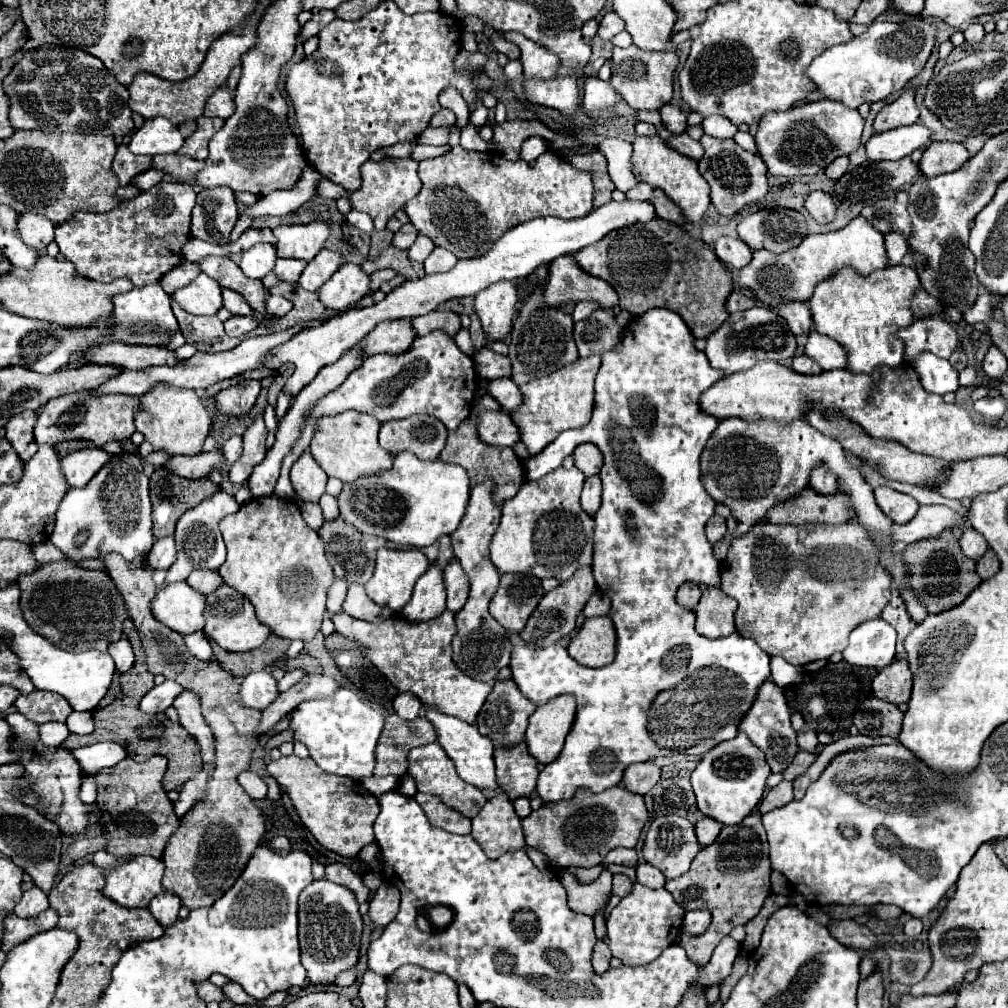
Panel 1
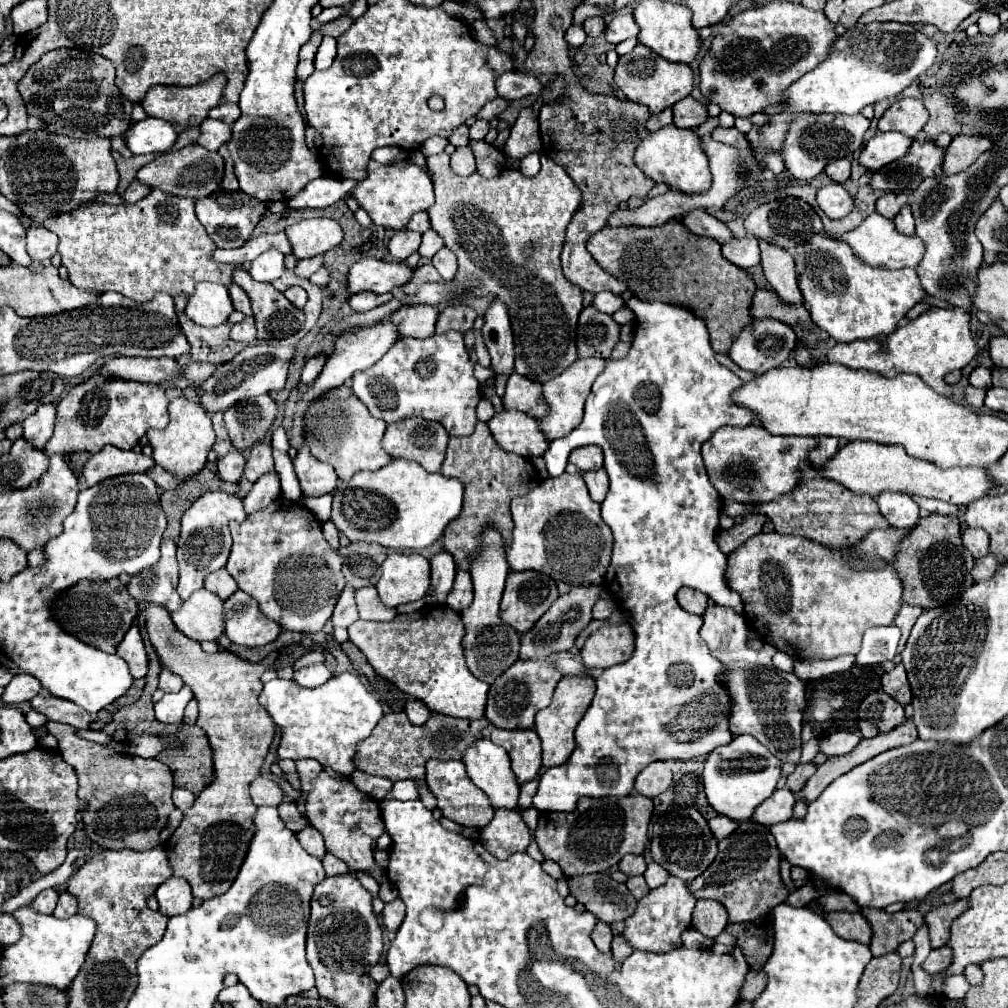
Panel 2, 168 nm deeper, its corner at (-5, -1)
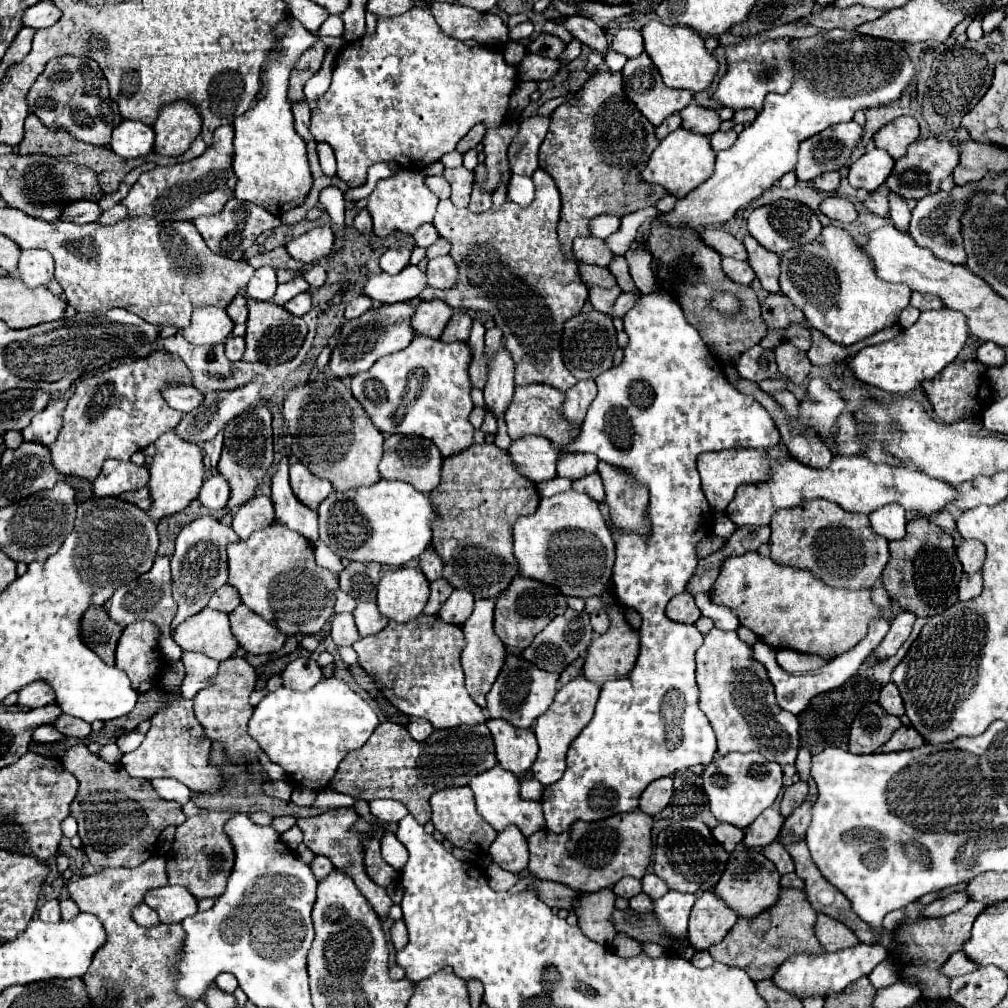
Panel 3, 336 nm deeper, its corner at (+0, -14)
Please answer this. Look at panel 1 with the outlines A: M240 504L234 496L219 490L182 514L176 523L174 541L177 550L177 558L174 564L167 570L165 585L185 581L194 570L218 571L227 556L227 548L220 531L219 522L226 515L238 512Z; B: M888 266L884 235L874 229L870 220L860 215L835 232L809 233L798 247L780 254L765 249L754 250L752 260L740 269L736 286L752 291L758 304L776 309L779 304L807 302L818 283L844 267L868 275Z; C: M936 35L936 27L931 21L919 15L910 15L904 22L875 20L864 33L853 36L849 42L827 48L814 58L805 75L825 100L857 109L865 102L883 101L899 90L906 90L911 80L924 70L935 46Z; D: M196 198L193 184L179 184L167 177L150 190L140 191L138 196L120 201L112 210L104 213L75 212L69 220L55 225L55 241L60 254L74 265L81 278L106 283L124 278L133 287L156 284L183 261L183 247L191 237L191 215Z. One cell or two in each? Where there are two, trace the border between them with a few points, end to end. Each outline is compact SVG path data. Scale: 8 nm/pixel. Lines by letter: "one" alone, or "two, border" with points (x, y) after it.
A: one
B: one
C: one
D: one

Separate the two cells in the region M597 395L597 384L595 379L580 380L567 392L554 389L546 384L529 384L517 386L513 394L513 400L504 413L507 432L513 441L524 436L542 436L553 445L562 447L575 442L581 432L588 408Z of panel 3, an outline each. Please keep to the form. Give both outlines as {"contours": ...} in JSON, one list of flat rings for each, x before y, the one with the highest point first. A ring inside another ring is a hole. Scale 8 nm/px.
{"contours":[[[595,379,580,380,565,393,562,415,569,423,581,425,596,395]],[[533,383,517,386,512,403,507,412,504,413,504,420,508,426,507,432,511,440,518,441,524,436,542,436,559,449,575,442,581,432,581,425,569,423,562,415,565,398,565,392,546,384]]]}

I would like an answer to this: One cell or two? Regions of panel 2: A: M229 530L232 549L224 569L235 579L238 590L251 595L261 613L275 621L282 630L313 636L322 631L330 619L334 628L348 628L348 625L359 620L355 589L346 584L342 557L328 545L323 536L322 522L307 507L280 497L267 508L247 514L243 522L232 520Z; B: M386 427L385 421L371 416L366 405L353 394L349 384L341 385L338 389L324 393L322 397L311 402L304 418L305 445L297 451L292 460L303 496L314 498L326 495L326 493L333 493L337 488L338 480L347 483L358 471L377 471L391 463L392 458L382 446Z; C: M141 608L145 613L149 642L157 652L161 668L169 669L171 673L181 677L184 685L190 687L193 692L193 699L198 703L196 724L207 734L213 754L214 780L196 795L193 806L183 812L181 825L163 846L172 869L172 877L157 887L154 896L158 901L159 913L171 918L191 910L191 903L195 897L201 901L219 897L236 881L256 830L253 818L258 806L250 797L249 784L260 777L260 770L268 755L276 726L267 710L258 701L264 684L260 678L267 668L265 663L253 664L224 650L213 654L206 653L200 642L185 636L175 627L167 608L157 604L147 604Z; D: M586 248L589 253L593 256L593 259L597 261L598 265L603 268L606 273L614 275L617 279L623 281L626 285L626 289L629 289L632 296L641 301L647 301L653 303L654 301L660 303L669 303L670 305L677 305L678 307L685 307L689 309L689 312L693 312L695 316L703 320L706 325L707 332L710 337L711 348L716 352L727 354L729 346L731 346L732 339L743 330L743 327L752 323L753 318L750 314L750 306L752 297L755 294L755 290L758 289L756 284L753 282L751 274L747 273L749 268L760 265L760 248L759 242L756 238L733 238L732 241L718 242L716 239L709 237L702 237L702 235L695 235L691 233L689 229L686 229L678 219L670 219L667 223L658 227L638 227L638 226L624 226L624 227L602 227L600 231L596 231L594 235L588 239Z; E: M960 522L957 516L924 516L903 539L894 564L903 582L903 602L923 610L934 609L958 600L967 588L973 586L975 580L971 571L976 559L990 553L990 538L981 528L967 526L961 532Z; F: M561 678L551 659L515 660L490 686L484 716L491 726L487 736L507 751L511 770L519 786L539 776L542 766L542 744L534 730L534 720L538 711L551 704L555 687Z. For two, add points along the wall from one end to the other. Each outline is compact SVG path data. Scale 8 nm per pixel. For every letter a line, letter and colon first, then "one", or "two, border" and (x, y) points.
A: two, border (346, 584), (336, 599), (331, 618)
B: two, border (305, 444), (314, 456), (327, 462), (332, 467), (338, 479)
C: two, border (172, 877), (177, 876), (185, 879), (194, 897)
D: two, border (721, 243), (721, 253), (730, 262), (746, 270)
E: two, border (962, 532), (962, 546), (975, 559)
F: two, border (491, 727), (494, 725), (498, 728), (518, 728), (523, 730), (533, 728)

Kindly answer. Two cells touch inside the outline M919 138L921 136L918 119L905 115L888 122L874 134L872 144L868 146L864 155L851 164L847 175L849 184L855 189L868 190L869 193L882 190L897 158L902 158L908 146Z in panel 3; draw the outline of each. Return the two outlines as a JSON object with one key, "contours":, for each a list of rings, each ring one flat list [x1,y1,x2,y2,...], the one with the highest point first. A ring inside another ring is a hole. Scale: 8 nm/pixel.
{"contours":[[[899,116,882,126,873,137,872,144,886,150,896,161,906,154,908,146,921,138,919,120,912,116]],[[870,144,858,160,849,168,848,181,855,189,868,190,869,193,882,190,890,176,895,160,881,148]]]}

